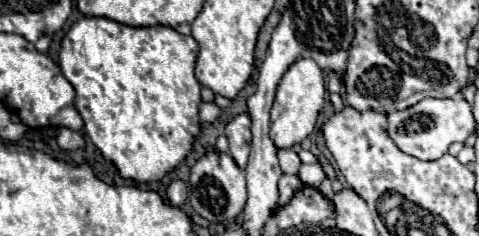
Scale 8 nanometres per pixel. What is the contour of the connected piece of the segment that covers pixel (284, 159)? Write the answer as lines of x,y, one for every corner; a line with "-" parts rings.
292,149
278,151
279,165
284,174
297,174
301,165
298,154

